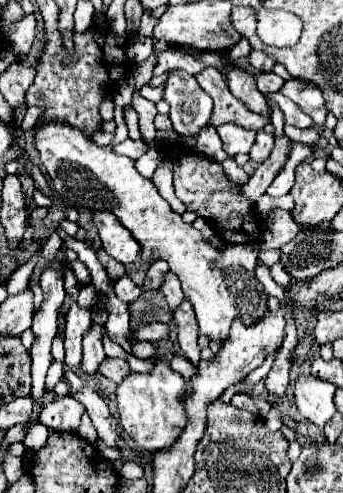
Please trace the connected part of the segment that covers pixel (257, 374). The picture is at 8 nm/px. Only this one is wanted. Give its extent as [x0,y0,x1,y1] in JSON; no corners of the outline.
[246,349,279,393]

